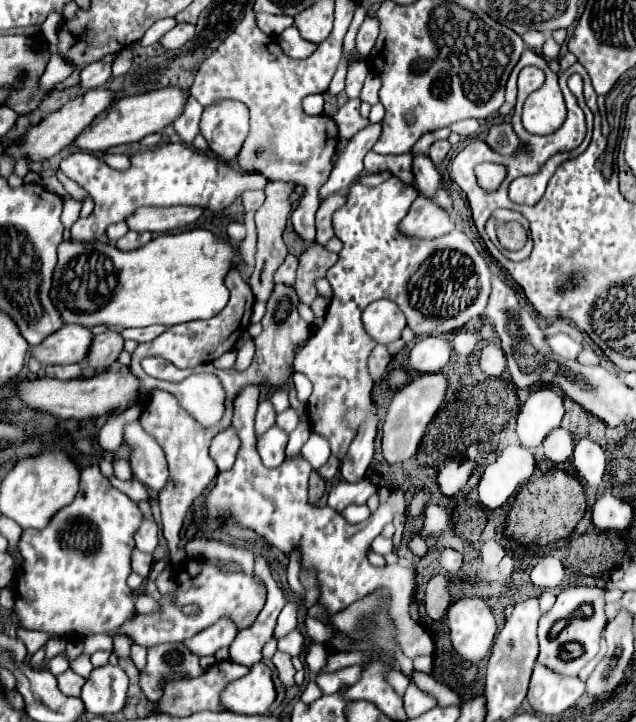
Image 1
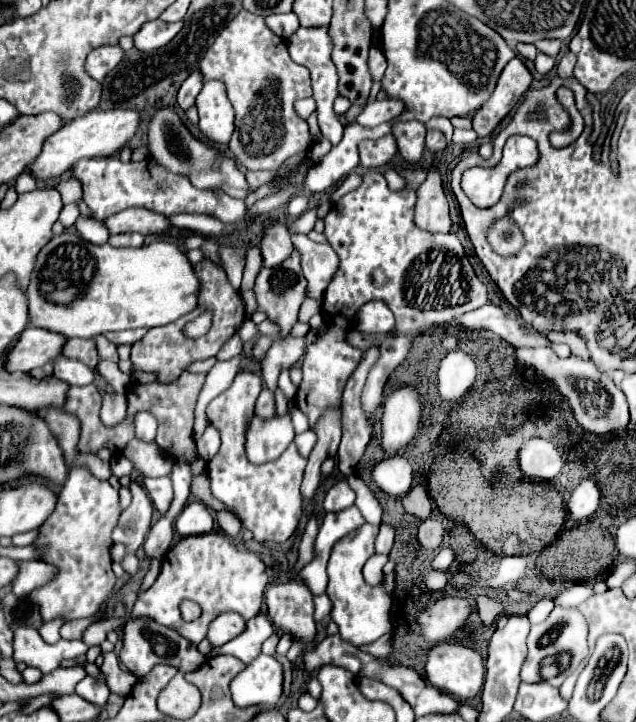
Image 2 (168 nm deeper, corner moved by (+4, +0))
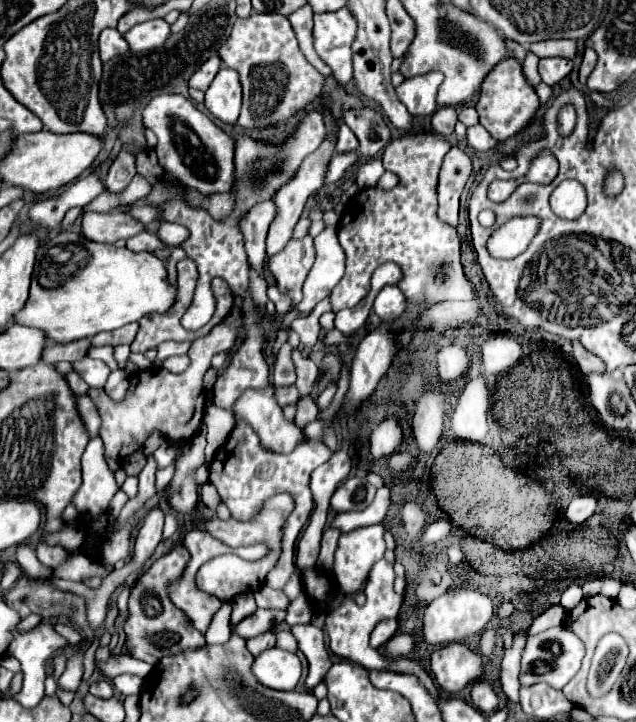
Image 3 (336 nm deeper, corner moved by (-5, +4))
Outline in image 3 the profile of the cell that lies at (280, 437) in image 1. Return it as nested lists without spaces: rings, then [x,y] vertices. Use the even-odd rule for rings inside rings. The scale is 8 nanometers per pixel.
[[[268,385],[264,389],[246,389],[238,401],[234,403],[232,407],[232,413],[234,413],[234,419],[236,421],[246,421],[256,433],[258,437],[262,439],[262,445],[270,451],[278,451],[278,453],[290,453],[298,441],[304,437],[302,431],[296,427],[294,421],[288,421],[284,419],[282,415],[282,409],[280,405],[276,403],[276,397],[274,397],[274,385]]]

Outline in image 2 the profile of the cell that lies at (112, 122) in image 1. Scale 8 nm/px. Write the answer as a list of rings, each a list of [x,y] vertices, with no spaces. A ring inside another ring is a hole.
[[[93,109],[89,113],[85,113],[83,117],[73,119],[71,123],[65,123],[61,127],[61,131],[53,133],[45,145],[43,151],[39,155],[39,159],[35,159],[31,163],[31,173],[37,179],[53,179],[65,171],[69,171],[73,167],[75,161],[79,159],[93,159],[93,157],[111,157],[117,151],[121,151],[125,147],[125,143],[129,143],[135,133],[139,131],[141,125],[141,113],[135,109]]]

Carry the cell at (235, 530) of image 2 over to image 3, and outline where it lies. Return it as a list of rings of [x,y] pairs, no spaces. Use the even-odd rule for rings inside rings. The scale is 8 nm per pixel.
[[[204,483],[204,485],[200,487],[200,497],[202,497],[202,503],[204,503],[210,511],[214,511],[216,505],[218,505],[218,501],[220,501],[220,495],[218,495],[218,491],[216,491],[216,487],[214,487],[212,483]]]

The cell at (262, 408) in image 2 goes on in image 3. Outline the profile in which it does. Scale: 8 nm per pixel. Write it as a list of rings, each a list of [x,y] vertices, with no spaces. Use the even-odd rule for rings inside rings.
[[[290,385],[290,387],[278,387],[276,389],[276,399],[278,399],[280,407],[292,405],[292,403],[296,403],[300,399],[300,393],[298,393],[298,389],[294,385]]]

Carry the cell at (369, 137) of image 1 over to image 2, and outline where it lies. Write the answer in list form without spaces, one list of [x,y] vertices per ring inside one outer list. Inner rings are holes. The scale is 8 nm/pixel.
[[[393,99],[373,101],[373,103],[367,105],[367,109],[357,117],[357,123],[363,125],[363,127],[377,127],[377,125],[381,125],[383,121],[395,119],[401,111],[403,111],[403,103],[401,103],[401,101],[393,101]]]

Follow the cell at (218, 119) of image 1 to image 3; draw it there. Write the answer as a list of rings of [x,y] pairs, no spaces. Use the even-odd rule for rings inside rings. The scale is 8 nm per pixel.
[[[222,67],[206,89],[206,109],[224,123],[236,123],[242,105],[242,87],[238,71]]]

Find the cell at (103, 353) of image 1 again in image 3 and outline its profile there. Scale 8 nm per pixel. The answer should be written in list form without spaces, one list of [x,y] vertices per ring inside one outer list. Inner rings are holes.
[[[78,339],[74,343],[46,343],[42,351],[42,363],[58,363],[58,361],[78,361],[86,357],[86,351],[90,349],[88,339]]]

